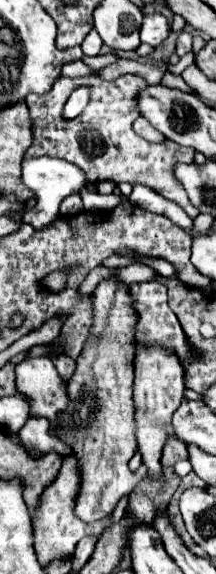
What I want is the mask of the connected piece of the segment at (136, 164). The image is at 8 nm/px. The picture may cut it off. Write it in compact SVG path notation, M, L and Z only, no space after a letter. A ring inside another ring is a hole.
M131 73L121 75L115 81L103 81L97 75L85 75L77 79L61 75L49 93L27 95L25 101L33 119L33 145L27 149L25 157L49 155L66 159L86 171L86 183L90 184L109 179L115 183L151 185L151 189L183 207L189 217L197 217L199 209L191 205L181 181L177 181L173 173L173 167L177 163L193 163L195 151L173 141L149 143L133 131L133 121L141 115L137 99L147 85L149 83L141 75ZM83 85L91 87L89 105L77 119L63 121L63 105L67 103L71 91Z

